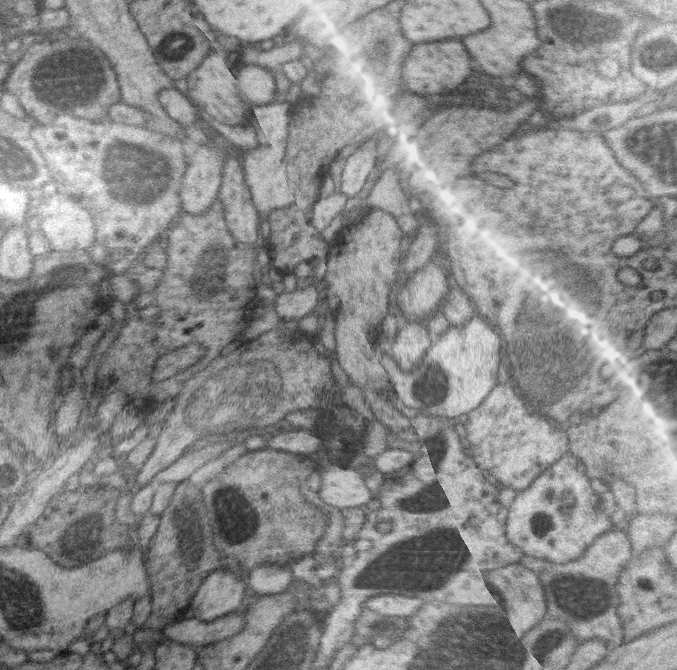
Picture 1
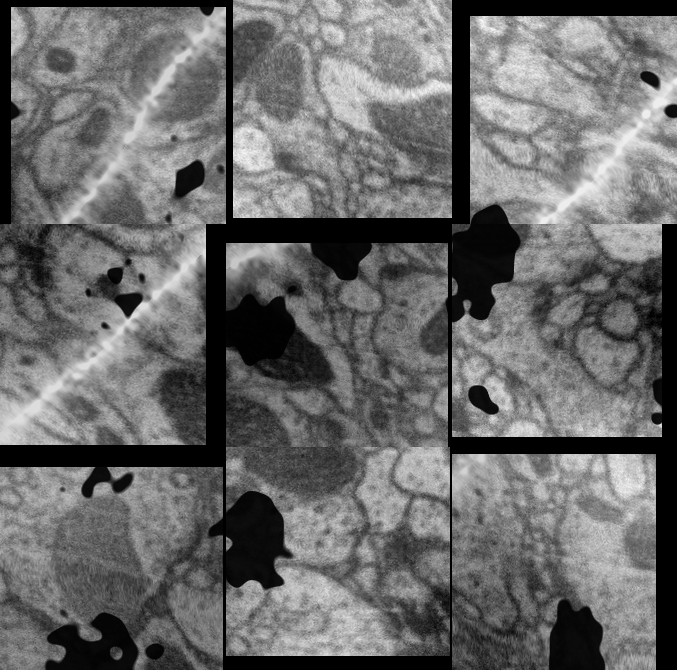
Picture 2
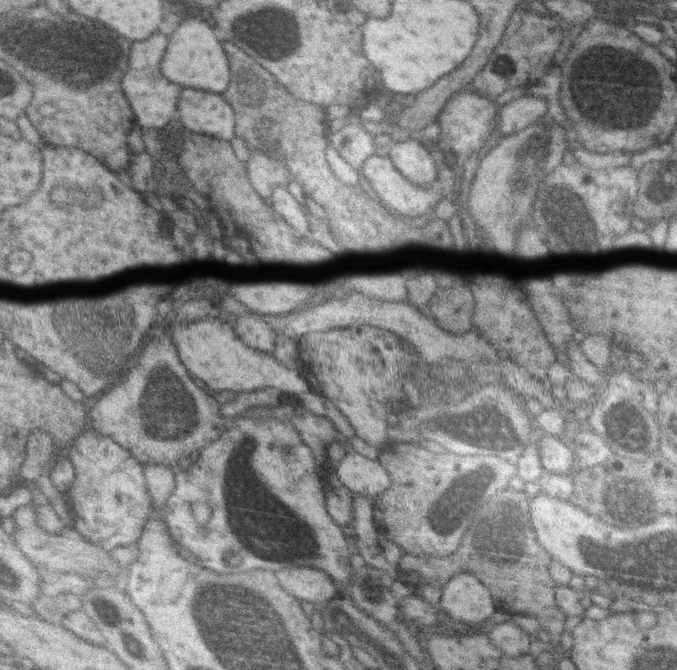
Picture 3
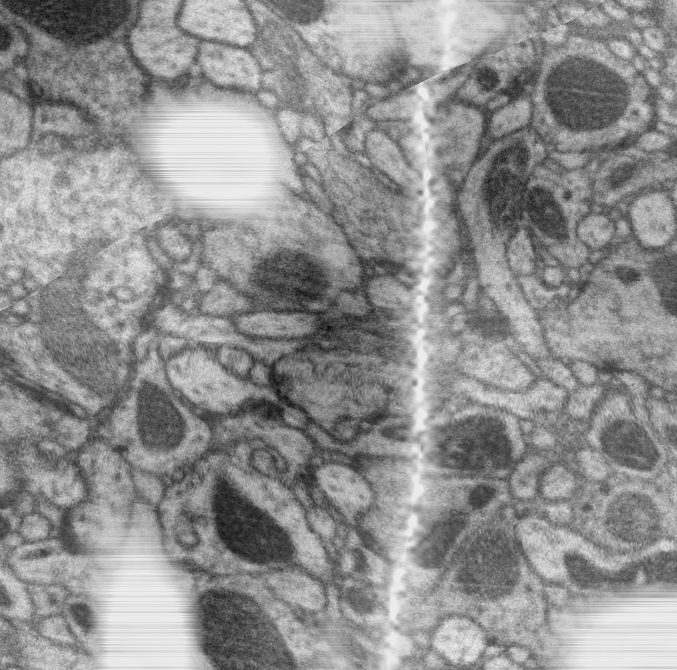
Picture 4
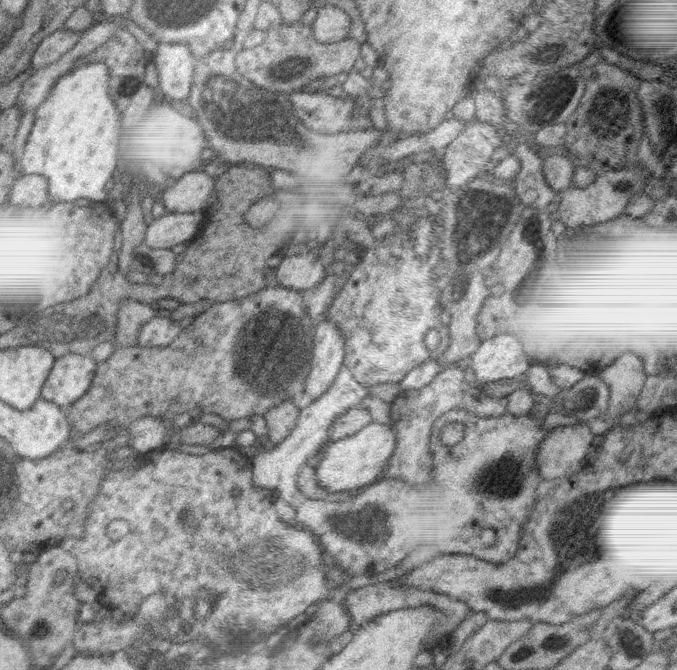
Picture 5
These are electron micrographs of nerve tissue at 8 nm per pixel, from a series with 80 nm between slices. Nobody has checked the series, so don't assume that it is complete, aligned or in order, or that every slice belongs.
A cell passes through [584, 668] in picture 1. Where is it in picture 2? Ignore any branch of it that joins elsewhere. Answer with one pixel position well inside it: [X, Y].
[51, 420]

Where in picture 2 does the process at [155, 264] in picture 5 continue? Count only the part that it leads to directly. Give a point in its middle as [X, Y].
[569, 311]

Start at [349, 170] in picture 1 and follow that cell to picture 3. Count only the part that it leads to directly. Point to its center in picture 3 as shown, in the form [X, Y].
[291, 211]

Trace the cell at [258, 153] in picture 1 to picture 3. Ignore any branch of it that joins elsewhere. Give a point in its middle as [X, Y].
[391, 188]

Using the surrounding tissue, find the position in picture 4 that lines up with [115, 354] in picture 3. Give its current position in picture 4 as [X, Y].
[109, 380]

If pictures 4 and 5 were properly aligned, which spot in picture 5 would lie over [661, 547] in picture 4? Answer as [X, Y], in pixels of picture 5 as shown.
[642, 99]

